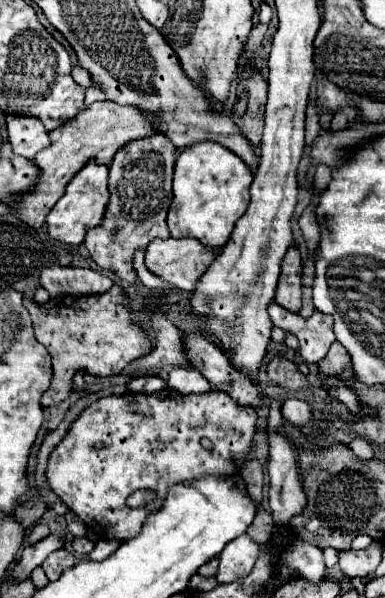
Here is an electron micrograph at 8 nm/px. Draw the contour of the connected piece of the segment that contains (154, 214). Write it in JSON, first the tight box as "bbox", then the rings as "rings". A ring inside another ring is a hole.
{"bbox":[85,134,177,284],"rings":[[[153,134],[151,138],[139,138],[139,142],[123,146],[109,166],[111,200],[103,222],[87,230],[85,246],[101,268],[117,272],[125,284],[137,282],[137,272],[133,268],[135,252],[147,250],[147,244],[155,238],[171,236],[167,228],[167,210],[173,200],[171,182],[177,152],[177,146],[165,134]]]}

